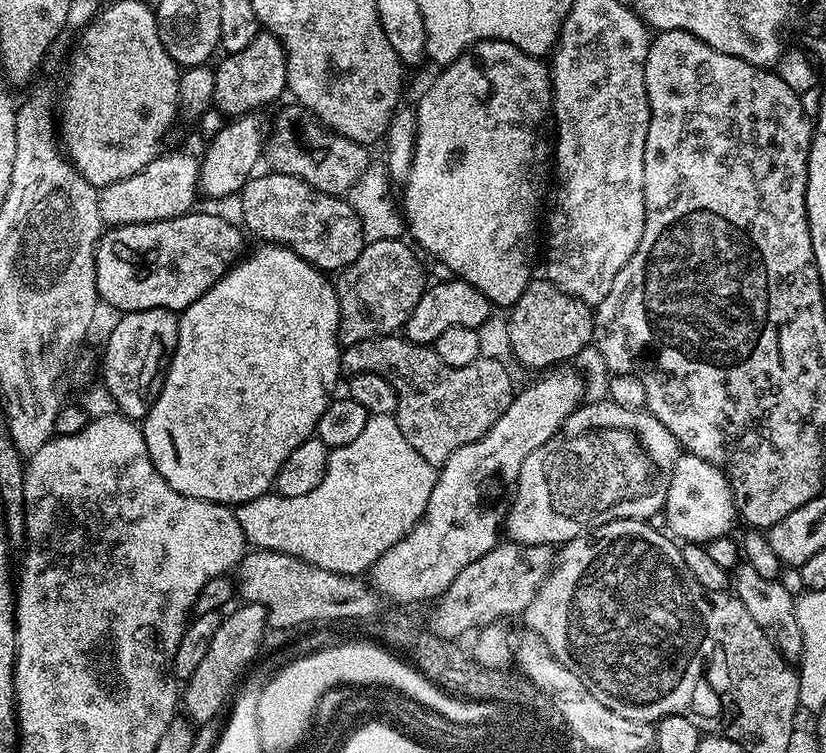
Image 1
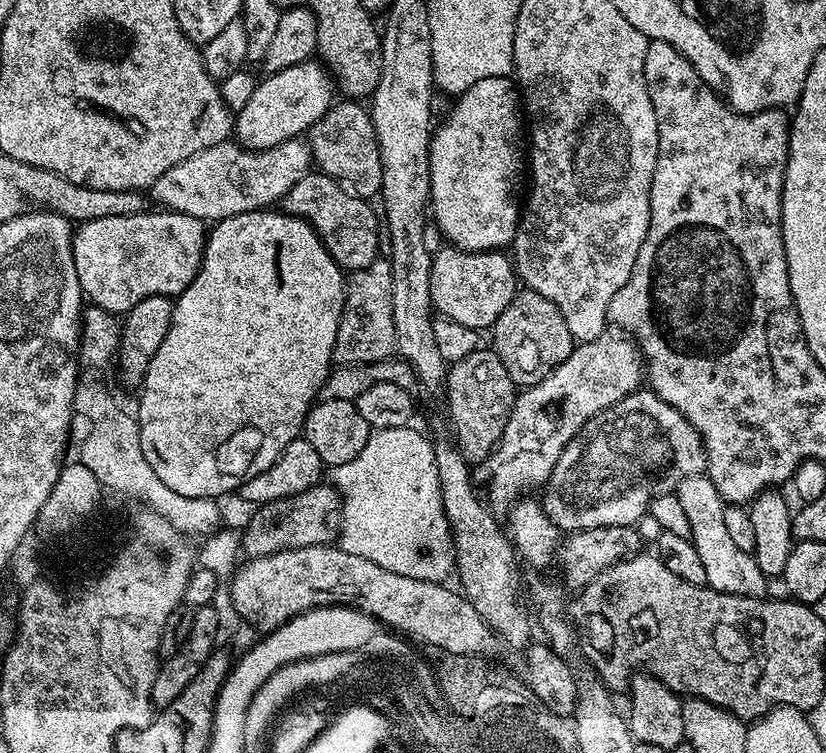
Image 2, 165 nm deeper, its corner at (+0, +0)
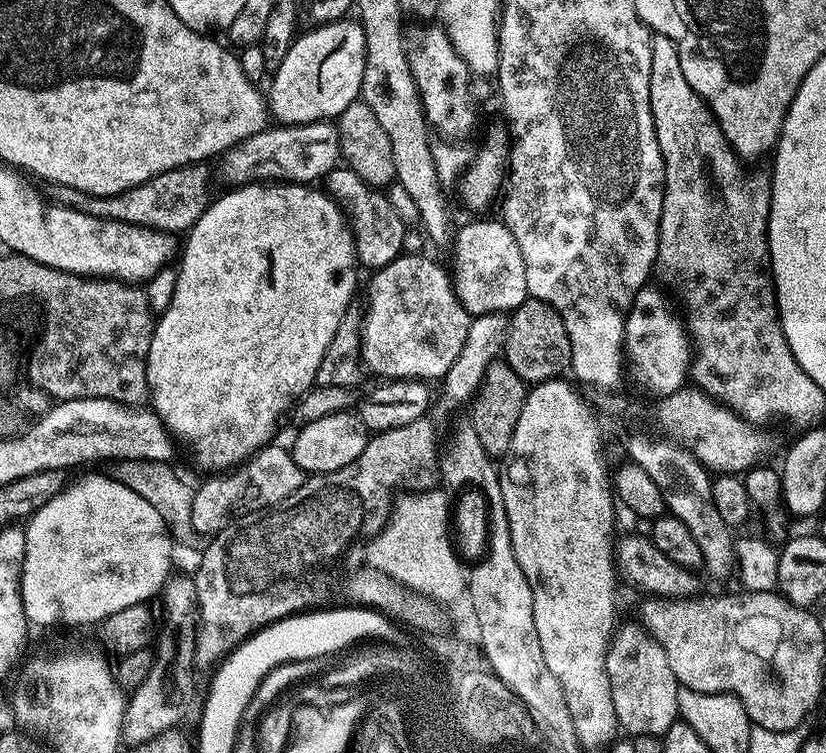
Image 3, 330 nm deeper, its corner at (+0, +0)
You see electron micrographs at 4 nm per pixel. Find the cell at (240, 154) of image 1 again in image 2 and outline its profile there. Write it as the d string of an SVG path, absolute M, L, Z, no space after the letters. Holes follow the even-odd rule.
M319 63L290 66L286 70L265 75L263 78L265 80L261 79L257 83L246 106L234 116L235 139L243 147L251 148L254 152L303 137L334 102L329 73Z

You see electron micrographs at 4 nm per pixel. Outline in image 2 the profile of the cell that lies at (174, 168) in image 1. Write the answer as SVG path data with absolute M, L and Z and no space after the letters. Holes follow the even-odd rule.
M300 138L257 152L236 142L225 142L198 150L198 154L190 154L186 162L170 166L162 178L154 181L150 196L160 203L157 205L161 209L215 222L279 205L290 186L307 176L312 167L312 152Z

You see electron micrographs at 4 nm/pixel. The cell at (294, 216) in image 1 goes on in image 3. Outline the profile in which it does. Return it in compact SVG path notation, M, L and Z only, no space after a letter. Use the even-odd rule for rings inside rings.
M337 166L328 173L326 188L347 219L356 240L356 259L363 267L365 264L368 270L384 268L401 256L405 251L404 220L396 213L395 206L383 196L385 193L381 189L358 178L358 174L347 166Z

